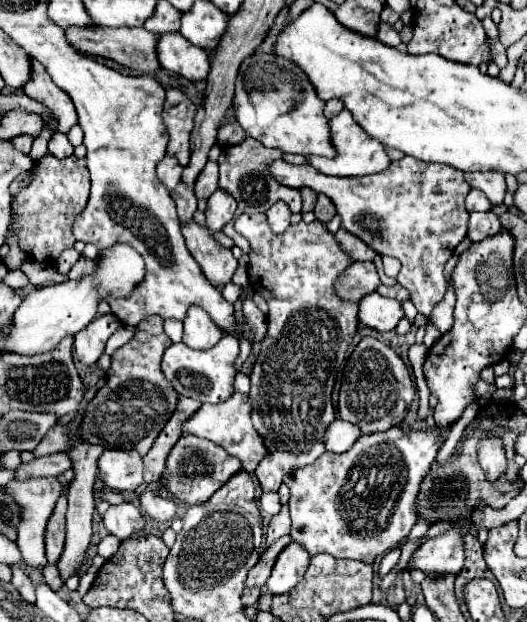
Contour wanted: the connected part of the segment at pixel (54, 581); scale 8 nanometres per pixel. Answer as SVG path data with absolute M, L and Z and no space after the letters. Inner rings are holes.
M46 566L44 568L44 580L46 584L52 588L52 590L60 590L64 584L62 584L62 578L60 578L60 572L56 566Z

